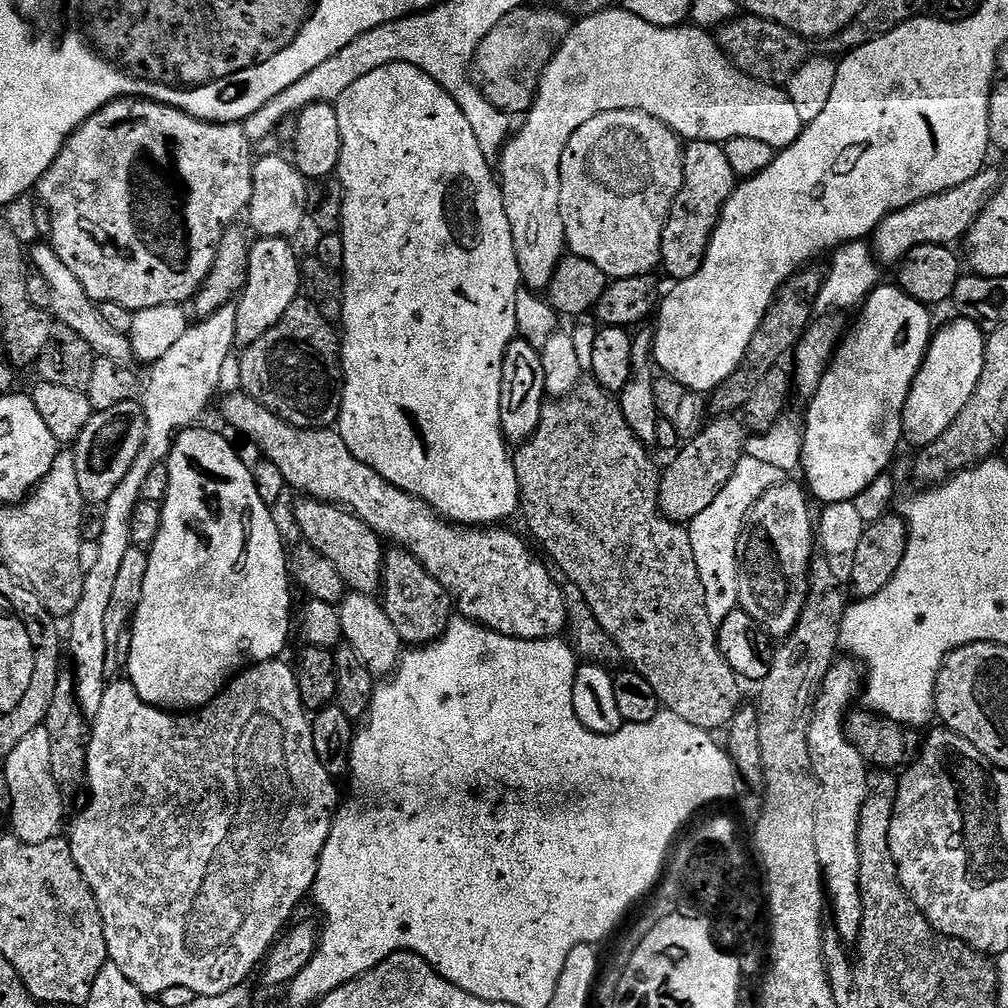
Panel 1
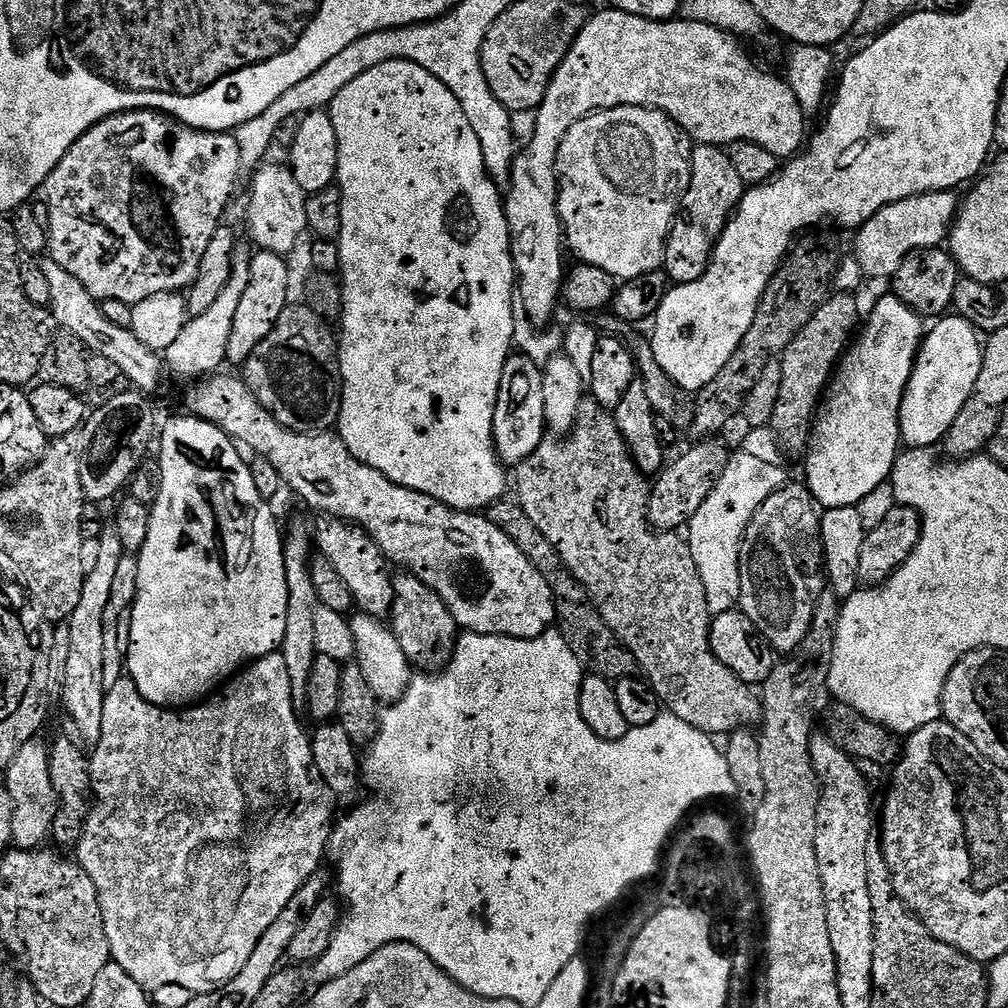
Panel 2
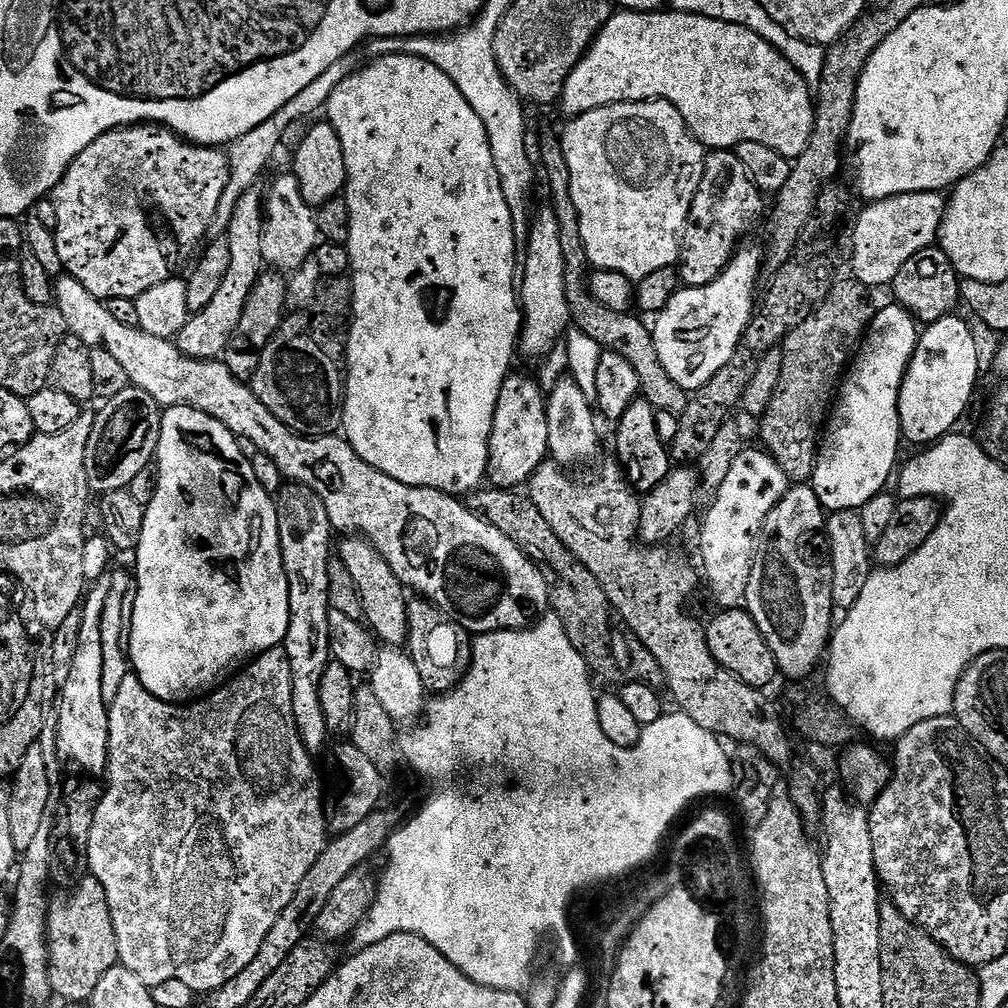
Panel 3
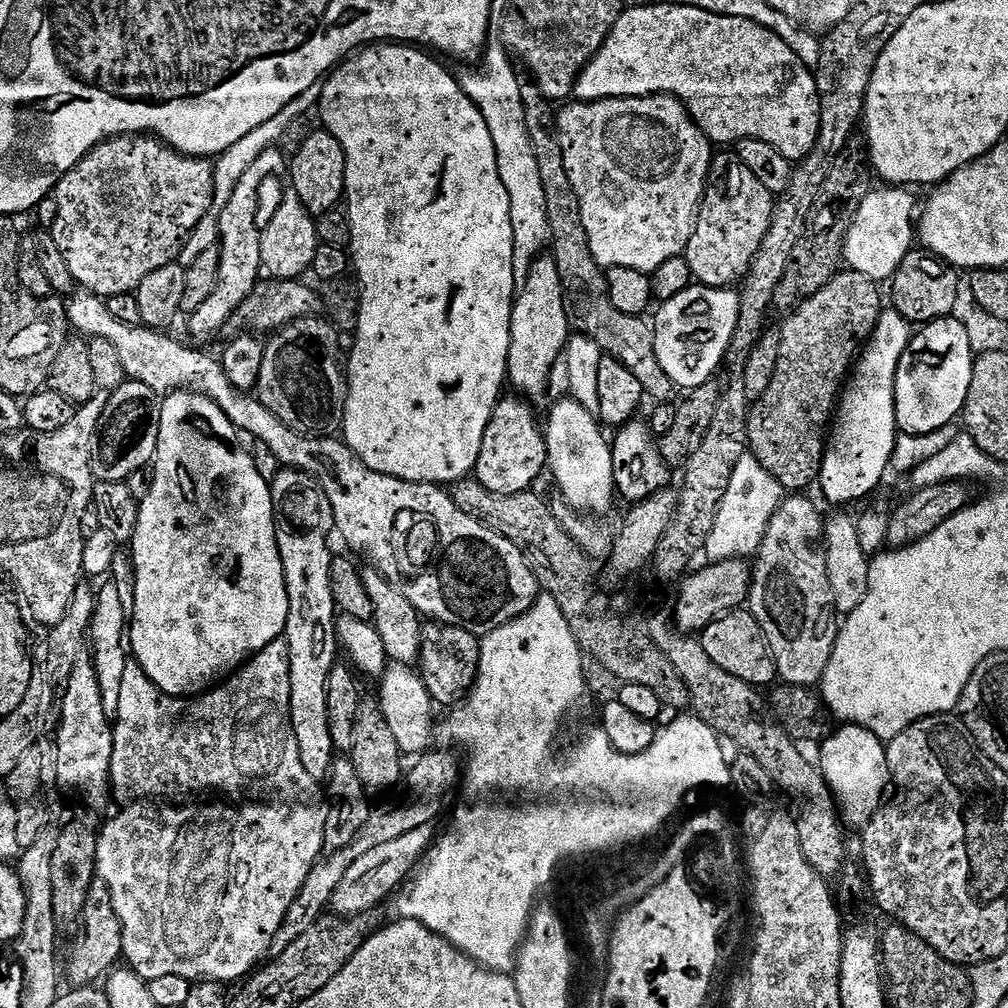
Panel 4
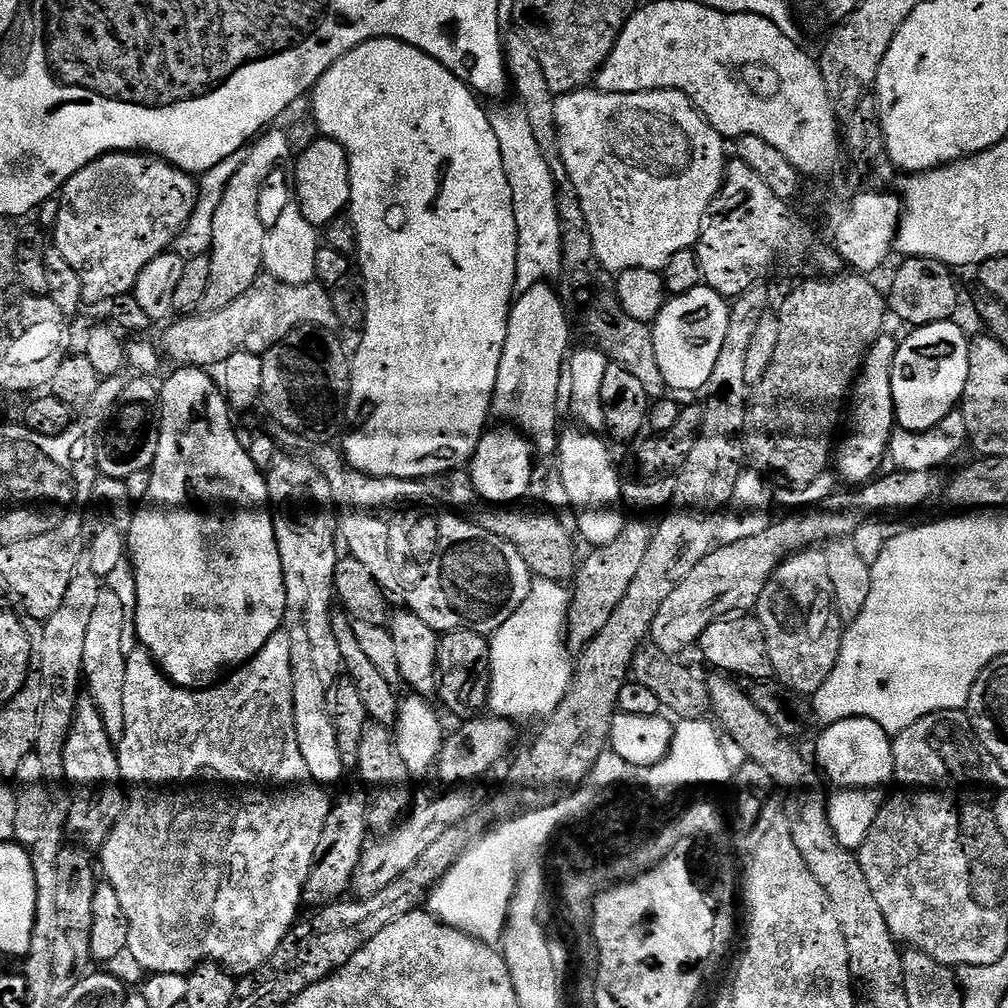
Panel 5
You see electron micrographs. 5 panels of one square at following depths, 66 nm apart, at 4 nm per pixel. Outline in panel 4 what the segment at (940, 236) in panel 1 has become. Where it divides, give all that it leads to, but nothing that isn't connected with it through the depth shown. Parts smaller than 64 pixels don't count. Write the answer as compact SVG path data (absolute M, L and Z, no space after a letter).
M880 186L859 197L856 211L844 233L843 263L851 271L877 282L891 281L918 236L918 204L904 186Z

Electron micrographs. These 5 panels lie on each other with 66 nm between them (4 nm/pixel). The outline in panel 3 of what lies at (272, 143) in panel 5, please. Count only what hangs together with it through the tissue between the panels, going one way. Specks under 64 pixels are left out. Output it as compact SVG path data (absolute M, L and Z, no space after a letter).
M257 186L246 190L238 206L234 206L234 218L230 218L227 235L230 242L230 270L226 270L226 279L218 289L218 294L214 294L210 306L189 315L186 326L181 330L178 346L186 356L193 356L196 360L211 360L219 357L242 318L242 310L246 310L250 290L254 290L261 272L266 268L262 254L265 196L265 189Z

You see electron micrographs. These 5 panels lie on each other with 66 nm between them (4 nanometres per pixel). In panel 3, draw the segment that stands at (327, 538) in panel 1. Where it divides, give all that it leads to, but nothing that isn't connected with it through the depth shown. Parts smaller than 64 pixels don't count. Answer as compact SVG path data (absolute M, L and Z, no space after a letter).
M348 534L339 541L338 557L345 563L353 578L358 598L361 600L363 623L370 629L377 641L388 646L404 646L408 643L408 605L409 593L404 583L390 570L390 562L378 554L378 550L369 540L359 534Z

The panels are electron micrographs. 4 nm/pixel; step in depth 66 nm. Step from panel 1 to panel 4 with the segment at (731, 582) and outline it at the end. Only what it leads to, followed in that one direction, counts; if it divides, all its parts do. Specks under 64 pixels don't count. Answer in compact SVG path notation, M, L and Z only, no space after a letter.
M751 452L745 453L738 460L730 478L730 485L719 504L718 514L715 516L714 526L707 536L705 555L709 561L744 560L748 555L755 555L764 541L766 530L769 528L770 518L780 508L785 499L786 490L776 478Z

